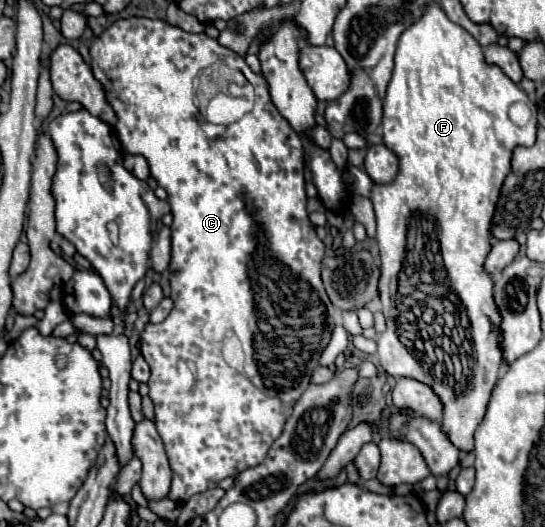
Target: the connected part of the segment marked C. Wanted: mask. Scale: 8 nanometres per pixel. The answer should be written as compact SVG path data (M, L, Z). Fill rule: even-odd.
M146 17L116 19L92 43L90 59L92 59L92 63L90 63L92 73L100 81L100 85L104 87L106 101L116 111L118 123L114 125L114 129L116 129L116 135L120 139L122 149L126 153L132 153L132 155L142 155L148 161L152 177L158 181L160 187L164 187L168 191L168 203L172 207L174 233L172 233L172 261L170 261L170 285L172 285L170 297L174 301L174 309L170 311L170 315L162 323L158 323L158 325L148 323L144 327L142 337L140 337L140 353L144 355L144 359L152 371L150 379L148 379L148 387L150 387L150 399L154 401L154 411L156 411L154 423L156 423L156 429L164 441L164 447L166 447L166 453L168 453L168 459L172 465L172 489L170 489L168 497L178 501L178 503L184 503L196 493L202 493L206 489L214 489L218 485L218 481L222 481L224 477L234 477L236 473L244 471L246 467L254 467L254 465L262 463L268 447L280 435L286 419L290 417L288 409L298 401L298 397L310 385L310 375L312 375L314 367L318 365L318 359L322 353L322 339L324 339L324 345L328 345L332 329L336 325L336 319L334 319L336 307L330 303L330 299L324 291L322 279L320 279L320 263L322 263L326 249L324 249L324 243L316 237L316 231L314 231L312 223L308 221L308 213L306 213L306 199L308 197L304 193L304 141L274 107L270 93L268 93L266 79L262 75L252 73L240 55L236 55L232 49L220 45L218 39L212 39L206 33L198 33L198 35L188 33L188 31L182 31L180 27L160 23L160 19L146 19ZM222 63L232 67L232 69L240 69L240 73L252 83L252 87L256 91L254 109L250 113L246 113L240 121L230 123L230 125L214 125L214 123L206 121L200 115L198 107L194 105L194 85L192 85L194 77L202 69L222 65Z

